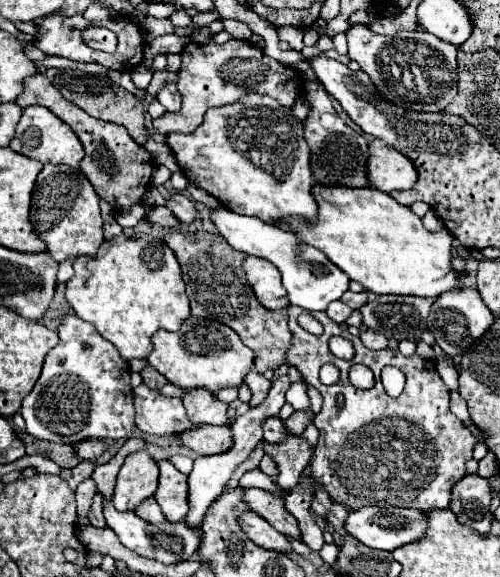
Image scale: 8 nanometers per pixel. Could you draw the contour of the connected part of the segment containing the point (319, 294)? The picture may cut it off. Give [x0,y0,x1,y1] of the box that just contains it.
[211,206,349,310]

